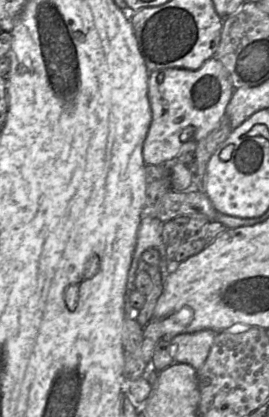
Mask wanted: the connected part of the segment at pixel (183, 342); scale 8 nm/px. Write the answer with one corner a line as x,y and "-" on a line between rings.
200,330
182,333
169,339
174,363
186,363
196,370
206,361
217,333
213,330

